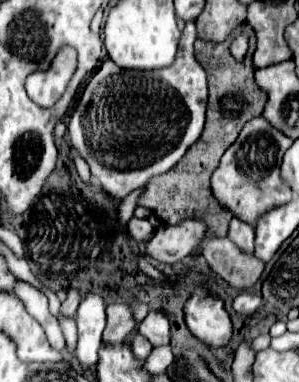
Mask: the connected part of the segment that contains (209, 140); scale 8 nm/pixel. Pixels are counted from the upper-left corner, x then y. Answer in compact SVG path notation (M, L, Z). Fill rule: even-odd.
M245 24L243 30L251 38L249 52L243 64L237 64L229 54L229 40L219 44L207 40L195 42L195 56L209 76L209 104L207 104L207 122L203 136L187 150L187 156L183 156L183 160L179 160L179 164L171 172L165 172L163 176L155 176L155 180L151 180L145 186L145 198L141 194L137 200L141 206L151 208L157 214L157 218L165 224L177 224L183 218L201 218L207 222L209 234L227 236L229 222L233 216L231 212L227 212L227 208L223 208L223 204L219 206L219 200L215 200L215 196L211 196L211 186L209 186L211 172L219 166L221 154L235 142L241 128L251 118L259 116L267 104L267 94L263 92L263 88L255 84L255 66L251 60L255 52L255 34L249 24Z

